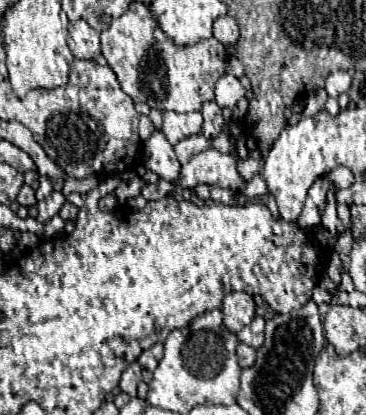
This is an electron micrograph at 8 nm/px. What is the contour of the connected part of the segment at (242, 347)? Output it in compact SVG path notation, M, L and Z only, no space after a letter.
M239 343L237 357L239 357L241 367L251 367L255 363L255 355L257 355L257 351L253 347L247 347L245 343Z

